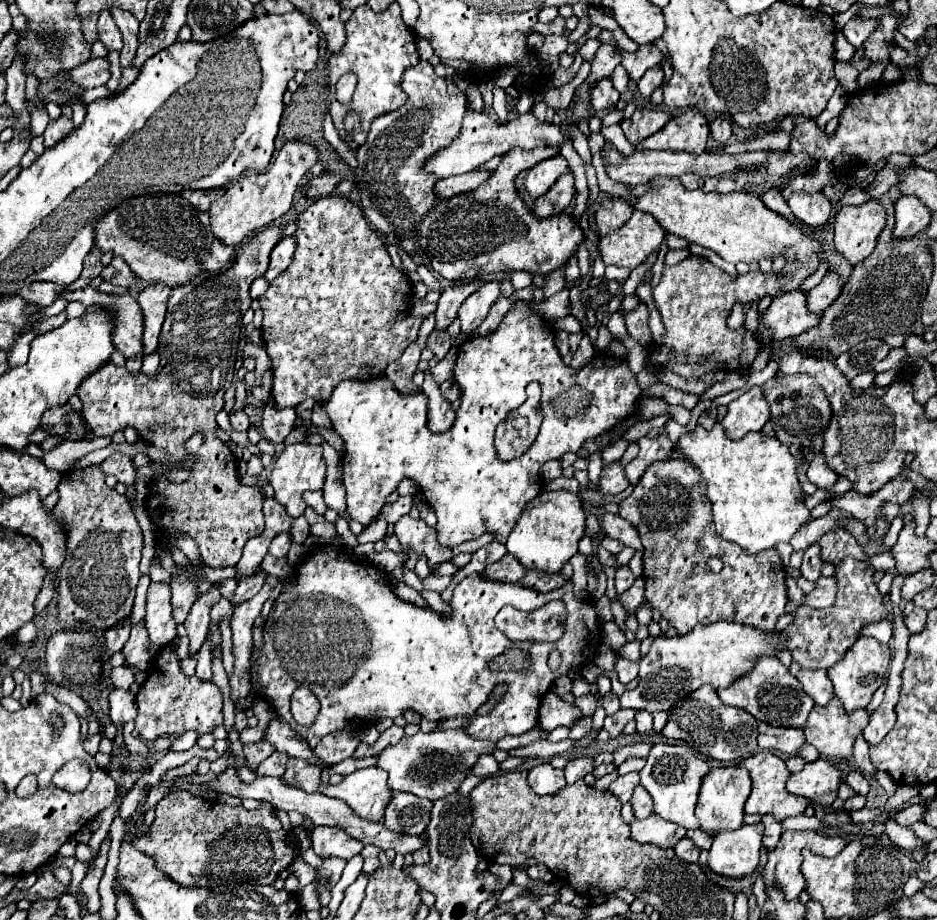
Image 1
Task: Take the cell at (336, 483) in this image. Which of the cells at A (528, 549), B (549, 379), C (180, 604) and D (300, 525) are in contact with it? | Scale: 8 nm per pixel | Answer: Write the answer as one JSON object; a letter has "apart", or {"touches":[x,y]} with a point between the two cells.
{"A":"apart","B":{"touches":[342,483]},"C":"apart","D":"apart"}

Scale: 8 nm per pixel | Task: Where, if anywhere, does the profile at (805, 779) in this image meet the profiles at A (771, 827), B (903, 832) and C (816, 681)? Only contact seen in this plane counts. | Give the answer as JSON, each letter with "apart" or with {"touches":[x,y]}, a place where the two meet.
{"A":"apart","B":"apart","C":"apart"}

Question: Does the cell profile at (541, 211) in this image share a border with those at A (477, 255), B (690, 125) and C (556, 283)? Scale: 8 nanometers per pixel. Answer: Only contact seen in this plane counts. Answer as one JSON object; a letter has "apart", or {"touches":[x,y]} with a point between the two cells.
{"A":{"touches":[544,217]},"B":"apart","C":"apart"}

